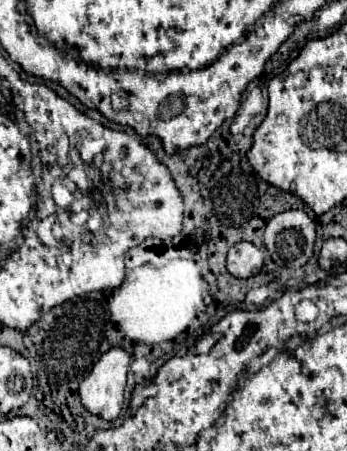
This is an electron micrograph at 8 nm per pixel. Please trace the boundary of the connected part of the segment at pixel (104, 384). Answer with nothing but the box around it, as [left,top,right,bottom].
[78,347,130,421]

